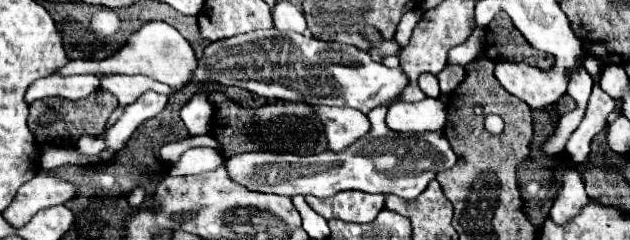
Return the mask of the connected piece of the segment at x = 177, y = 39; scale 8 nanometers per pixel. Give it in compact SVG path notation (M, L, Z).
M151 20L145 22L137 32L129 36L125 46L117 50L113 56L105 60L69 60L63 68L59 68L57 76L75 76L75 74L93 74L93 76L113 76L113 74L141 74L149 76L157 82L169 84L171 88L179 90L191 82L191 74L197 68L197 58L191 44L167 22Z

